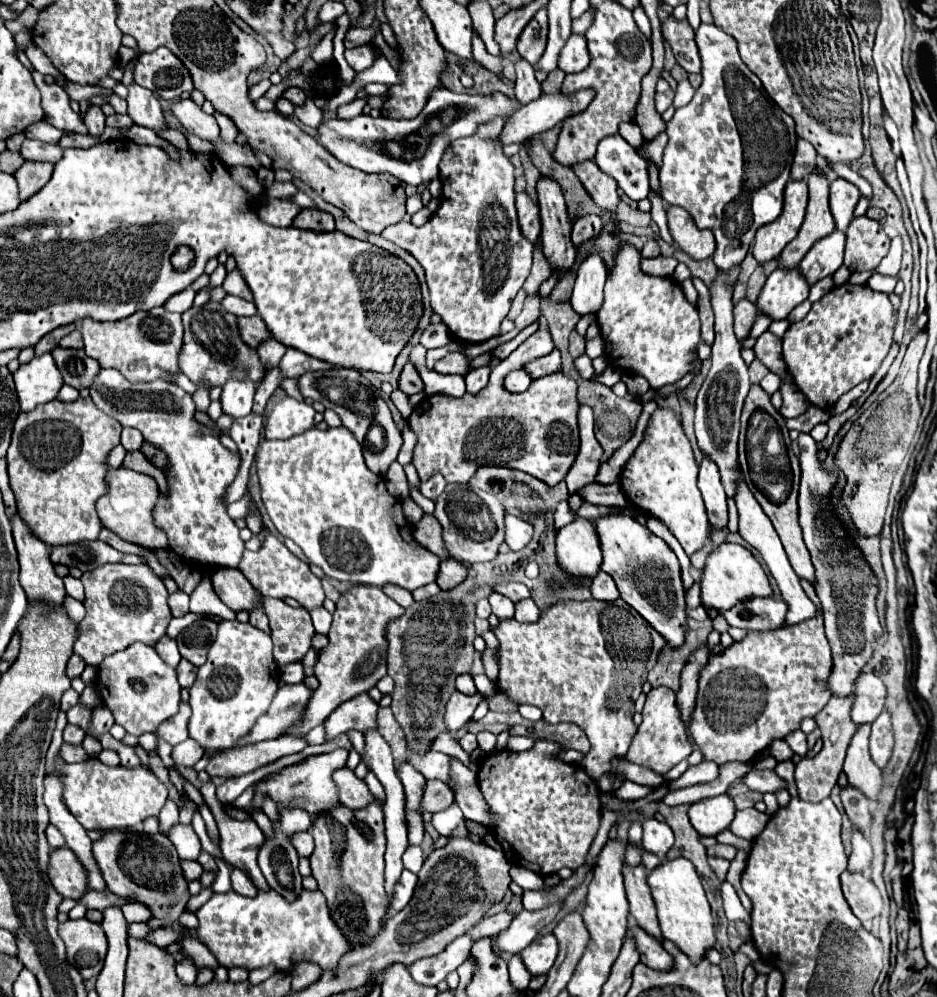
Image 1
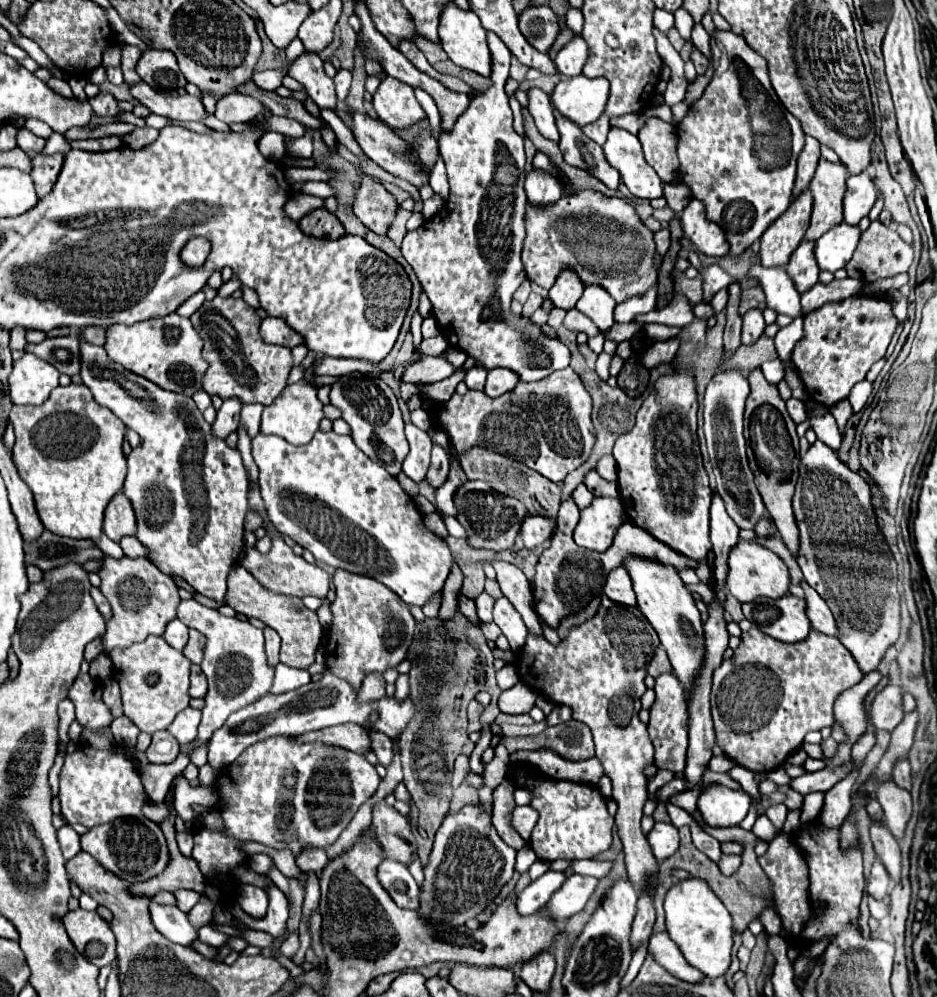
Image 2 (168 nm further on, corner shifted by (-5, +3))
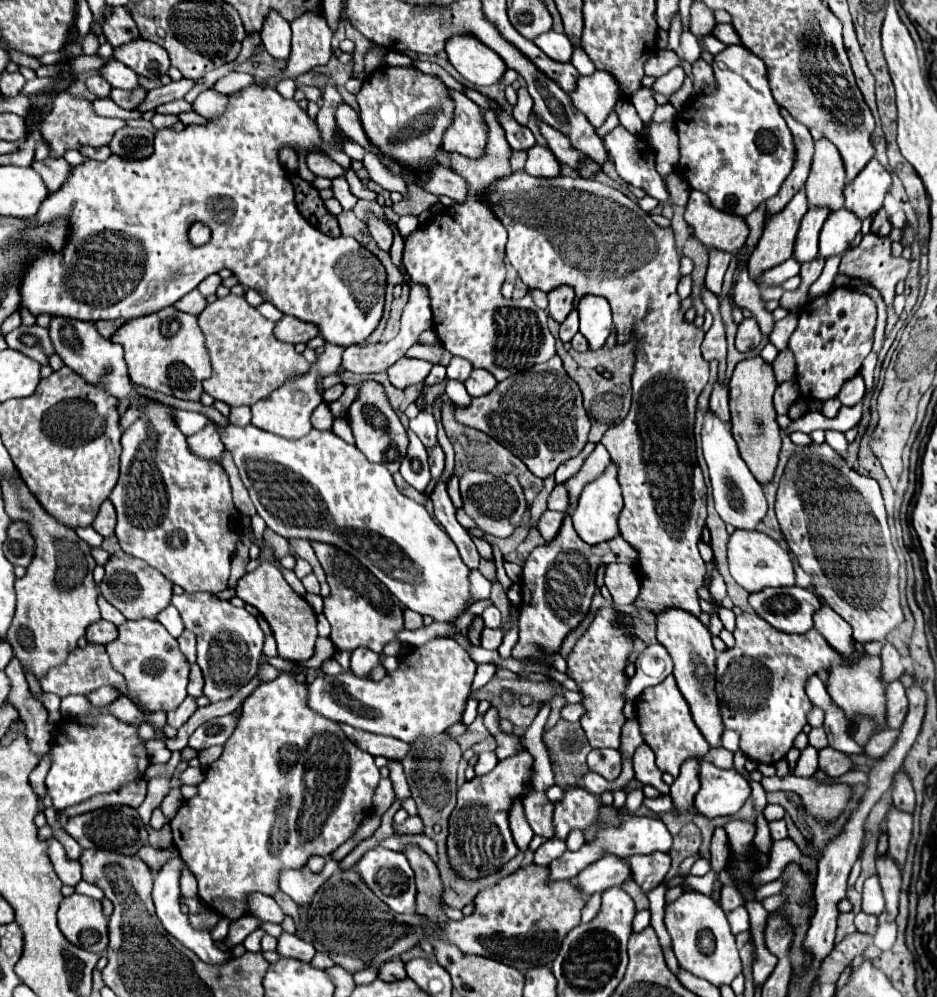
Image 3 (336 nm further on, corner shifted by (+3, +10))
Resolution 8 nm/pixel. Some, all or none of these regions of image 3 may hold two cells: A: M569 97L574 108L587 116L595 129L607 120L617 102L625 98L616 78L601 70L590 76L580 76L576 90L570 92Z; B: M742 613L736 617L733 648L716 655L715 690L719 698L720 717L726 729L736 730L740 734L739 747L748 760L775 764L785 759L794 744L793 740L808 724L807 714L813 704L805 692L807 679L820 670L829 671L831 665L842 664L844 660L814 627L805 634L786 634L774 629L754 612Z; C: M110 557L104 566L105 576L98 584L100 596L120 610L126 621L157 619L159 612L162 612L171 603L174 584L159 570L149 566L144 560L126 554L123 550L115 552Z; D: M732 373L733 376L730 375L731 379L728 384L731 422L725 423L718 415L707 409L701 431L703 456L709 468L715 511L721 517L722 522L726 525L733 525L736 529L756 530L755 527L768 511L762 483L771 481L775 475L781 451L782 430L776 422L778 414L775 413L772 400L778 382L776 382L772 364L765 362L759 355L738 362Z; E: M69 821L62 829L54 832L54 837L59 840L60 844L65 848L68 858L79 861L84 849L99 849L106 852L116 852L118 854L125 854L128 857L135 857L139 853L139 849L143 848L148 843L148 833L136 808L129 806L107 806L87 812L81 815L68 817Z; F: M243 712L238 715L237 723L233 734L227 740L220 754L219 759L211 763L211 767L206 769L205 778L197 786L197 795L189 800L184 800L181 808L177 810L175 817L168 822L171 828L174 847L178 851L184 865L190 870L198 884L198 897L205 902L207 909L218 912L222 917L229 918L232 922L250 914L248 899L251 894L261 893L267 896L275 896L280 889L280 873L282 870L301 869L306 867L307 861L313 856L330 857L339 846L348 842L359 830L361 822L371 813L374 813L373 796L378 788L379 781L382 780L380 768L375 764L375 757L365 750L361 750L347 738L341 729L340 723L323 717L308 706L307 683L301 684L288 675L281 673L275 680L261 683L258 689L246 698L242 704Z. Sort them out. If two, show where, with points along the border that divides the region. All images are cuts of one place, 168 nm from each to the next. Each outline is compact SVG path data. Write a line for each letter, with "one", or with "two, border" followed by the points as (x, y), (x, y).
A: one
B: one
C: one
D: two, border (730, 424), (738, 454), (748, 470), (761, 483)
E: two, border (61, 829), (68, 833), (83, 849)
F: one

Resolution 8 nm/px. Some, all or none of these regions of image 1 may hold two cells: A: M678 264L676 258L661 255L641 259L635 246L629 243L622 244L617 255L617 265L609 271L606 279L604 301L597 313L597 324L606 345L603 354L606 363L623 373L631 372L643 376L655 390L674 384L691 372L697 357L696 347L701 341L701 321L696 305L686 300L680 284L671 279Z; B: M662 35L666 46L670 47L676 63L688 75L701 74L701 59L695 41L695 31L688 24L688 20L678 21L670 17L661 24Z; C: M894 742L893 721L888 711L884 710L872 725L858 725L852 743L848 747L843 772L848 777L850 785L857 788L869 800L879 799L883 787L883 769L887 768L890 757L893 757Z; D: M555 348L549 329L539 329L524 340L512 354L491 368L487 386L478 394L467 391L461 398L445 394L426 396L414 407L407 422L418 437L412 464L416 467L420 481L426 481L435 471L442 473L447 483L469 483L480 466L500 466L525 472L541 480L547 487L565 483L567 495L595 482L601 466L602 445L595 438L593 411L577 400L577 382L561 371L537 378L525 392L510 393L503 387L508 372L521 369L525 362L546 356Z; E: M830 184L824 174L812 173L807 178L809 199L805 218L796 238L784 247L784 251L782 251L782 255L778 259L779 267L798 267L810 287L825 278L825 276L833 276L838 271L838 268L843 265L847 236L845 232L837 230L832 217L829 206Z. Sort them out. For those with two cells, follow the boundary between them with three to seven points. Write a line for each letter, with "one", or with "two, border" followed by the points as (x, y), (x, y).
A: two, border (641, 259), (640, 266), (645, 272), (670, 278)
B: one
C: two, border (871, 725), (868, 737), (868, 751), (871, 759), (882, 769)
D: two, border (581, 405), (577, 412), (578, 451), (563, 478), (564, 481)
E: two, border (836, 229), (818, 239), (801, 258), (797, 264), (798, 266)

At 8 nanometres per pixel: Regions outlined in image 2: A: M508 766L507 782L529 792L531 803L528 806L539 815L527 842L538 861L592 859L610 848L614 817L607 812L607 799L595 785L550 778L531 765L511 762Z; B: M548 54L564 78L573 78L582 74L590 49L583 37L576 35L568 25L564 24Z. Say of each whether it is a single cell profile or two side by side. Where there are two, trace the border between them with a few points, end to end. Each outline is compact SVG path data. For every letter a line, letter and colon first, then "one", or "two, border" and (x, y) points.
A: one
B: two, border (576, 36), (573, 36), (555, 54), (554, 59)

